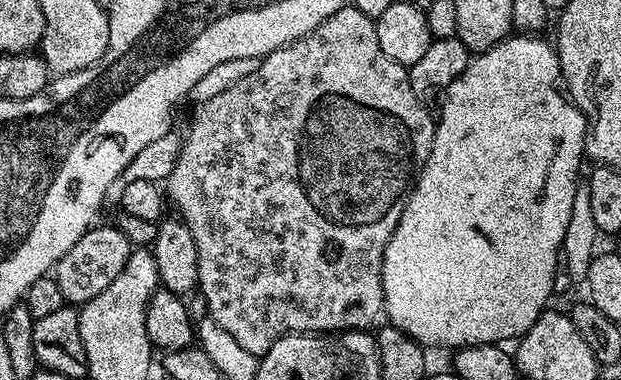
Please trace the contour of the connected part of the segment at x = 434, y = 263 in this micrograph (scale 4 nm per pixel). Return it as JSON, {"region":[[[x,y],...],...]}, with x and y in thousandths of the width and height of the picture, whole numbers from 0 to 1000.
{"region":[[[844,84],[828,87],[824,95],[813,100],[802,121],[792,121],[789,132],[781,132],[776,142],[757,150],[752,179],[741,200],[738,200],[725,226],[717,229],[710,268],[710,303],[705,297],[700,311],[697,334],[697,387],[691,403],[691,418],[681,429],[670,471],[668,487],[659,503],[659,518],[652,526],[649,547],[649,568],[643,579],[643,589],[636,600],[636,611],[630,621],[630,632],[620,645],[620,671],[617,674],[617,695],[614,697],[614,734],[617,737],[617,779],[620,795],[617,803],[617,826],[623,839],[625,855],[634,858],[647,868],[657,889],[665,889],[676,900],[686,916],[696,911],[723,911],[721,916],[741,916],[746,911],[770,911],[771,905],[818,903],[818,889],[824,895],[837,892],[841,879],[847,879],[862,853],[862,842],[868,842],[868,832],[879,824],[882,795],[890,784],[890,739],[894,737],[894,705],[900,695],[905,676],[905,647],[908,642],[908,613],[913,611],[915,582],[919,579],[921,537],[924,534],[926,511],[932,497],[929,482],[929,455],[936,447],[936,426],[939,429],[939,408],[942,400],[942,303],[937,300],[932,282],[924,279],[921,266],[900,234],[899,216],[903,205],[903,161],[897,153],[897,134],[889,118],[884,121],[871,103],[871,95],[853,95]]]}

